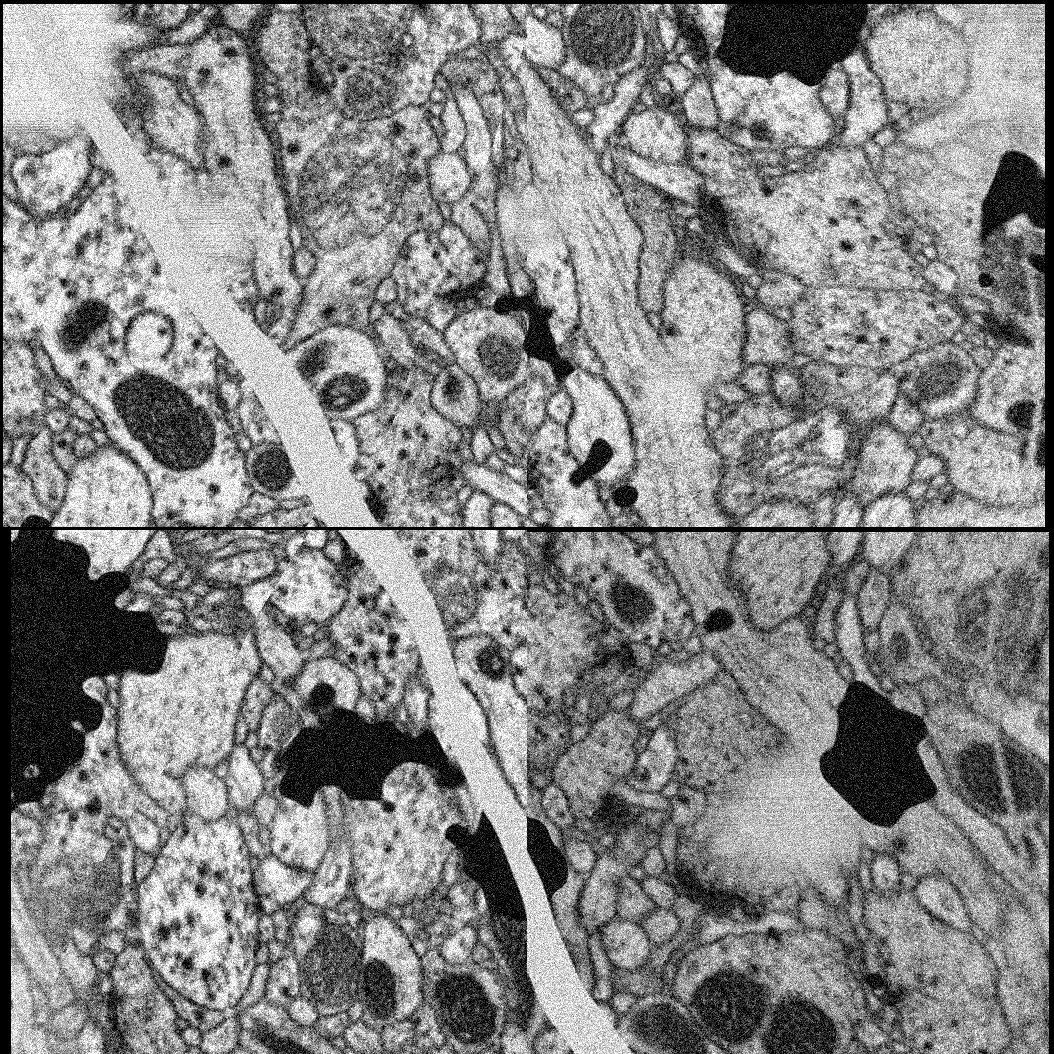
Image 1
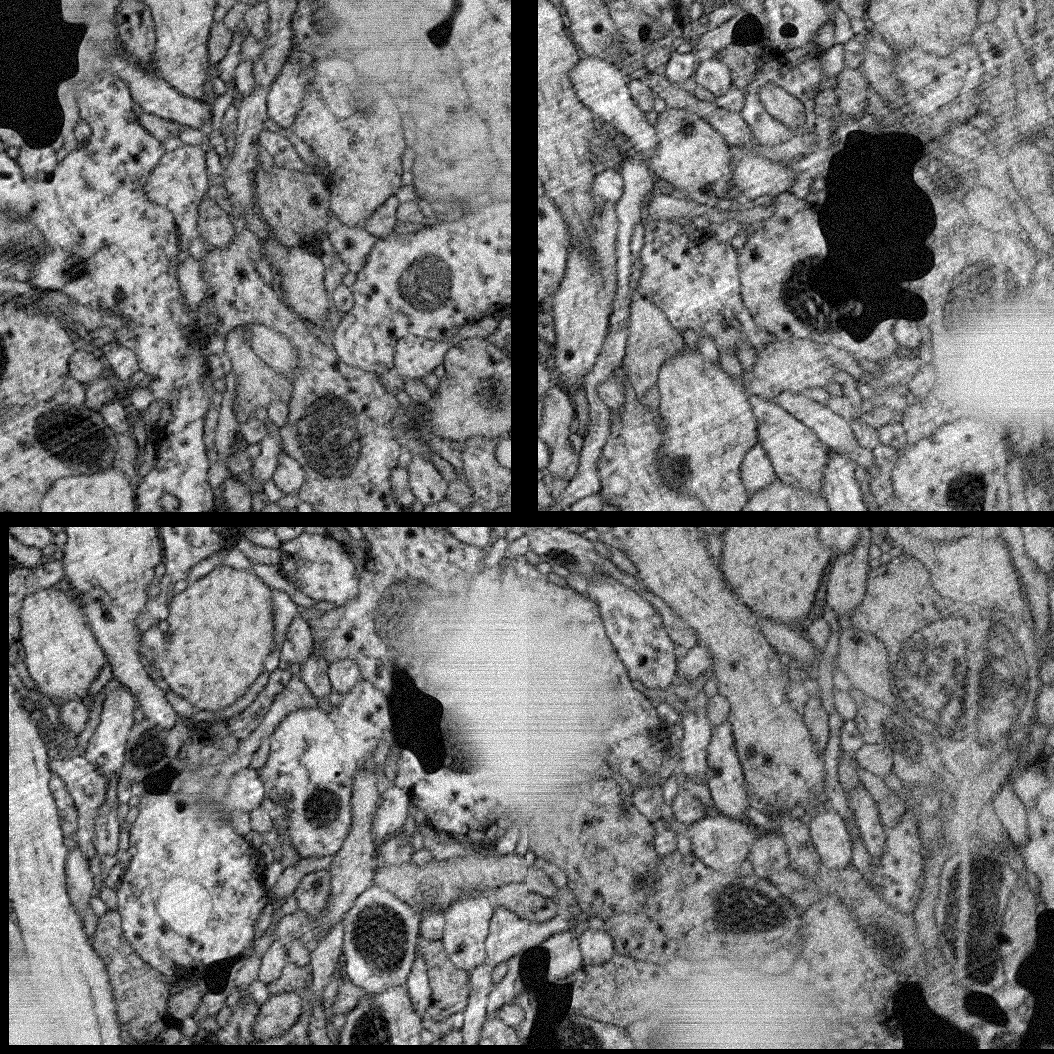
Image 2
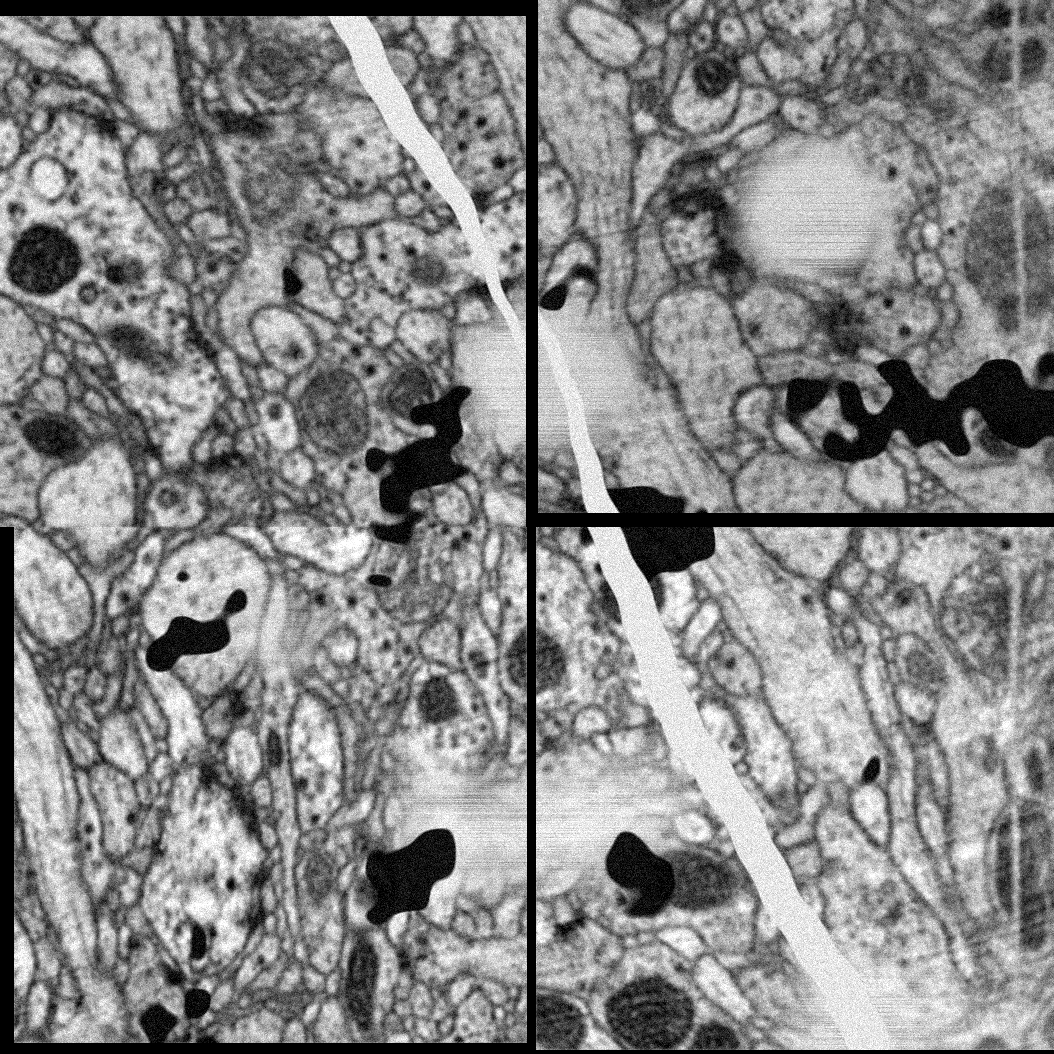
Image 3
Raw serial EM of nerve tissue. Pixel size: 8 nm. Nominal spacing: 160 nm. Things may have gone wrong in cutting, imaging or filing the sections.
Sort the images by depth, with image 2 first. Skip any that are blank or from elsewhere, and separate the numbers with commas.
2, 3, 1

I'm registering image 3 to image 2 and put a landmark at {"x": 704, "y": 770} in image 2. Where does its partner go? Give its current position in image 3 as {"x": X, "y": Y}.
{"x": 727, "y": 720}

